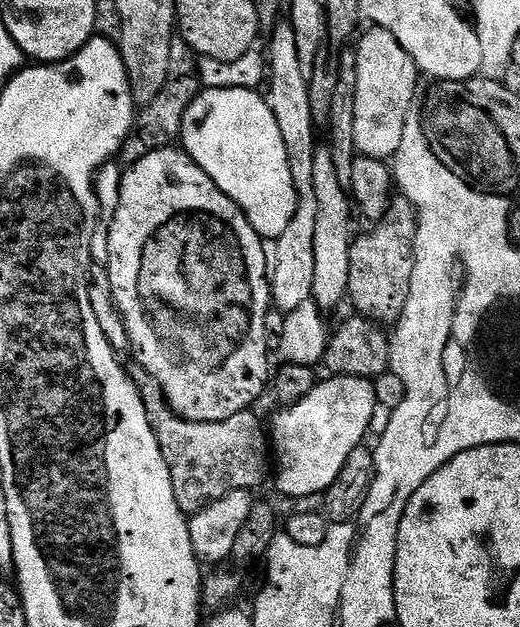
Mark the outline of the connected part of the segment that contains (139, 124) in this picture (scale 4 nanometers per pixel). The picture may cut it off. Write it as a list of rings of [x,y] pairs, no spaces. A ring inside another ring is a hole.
[[[175,38],[168,50],[168,82],[164,82],[164,90],[152,98],[152,102],[145,105],[137,113],[136,123],[130,137],[122,143],[120,160],[123,165],[129,166],[140,162],[148,154],[161,148],[169,148],[179,143],[184,126],[184,114],[188,106],[203,91],[202,79],[198,77],[199,57],[180,38]],[[123,160],[123,161],[122,161]]]

